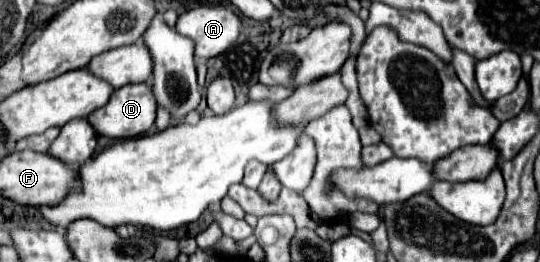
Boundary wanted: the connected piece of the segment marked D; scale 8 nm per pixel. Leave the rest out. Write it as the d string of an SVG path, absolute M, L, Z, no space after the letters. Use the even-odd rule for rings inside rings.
M127 84L123 88L117 88L115 94L111 94L111 100L107 102L107 106L95 110L95 114L89 116L89 122L93 122L93 128L101 136L135 138L145 134L153 126L155 110L157 110L157 102L149 84Z

